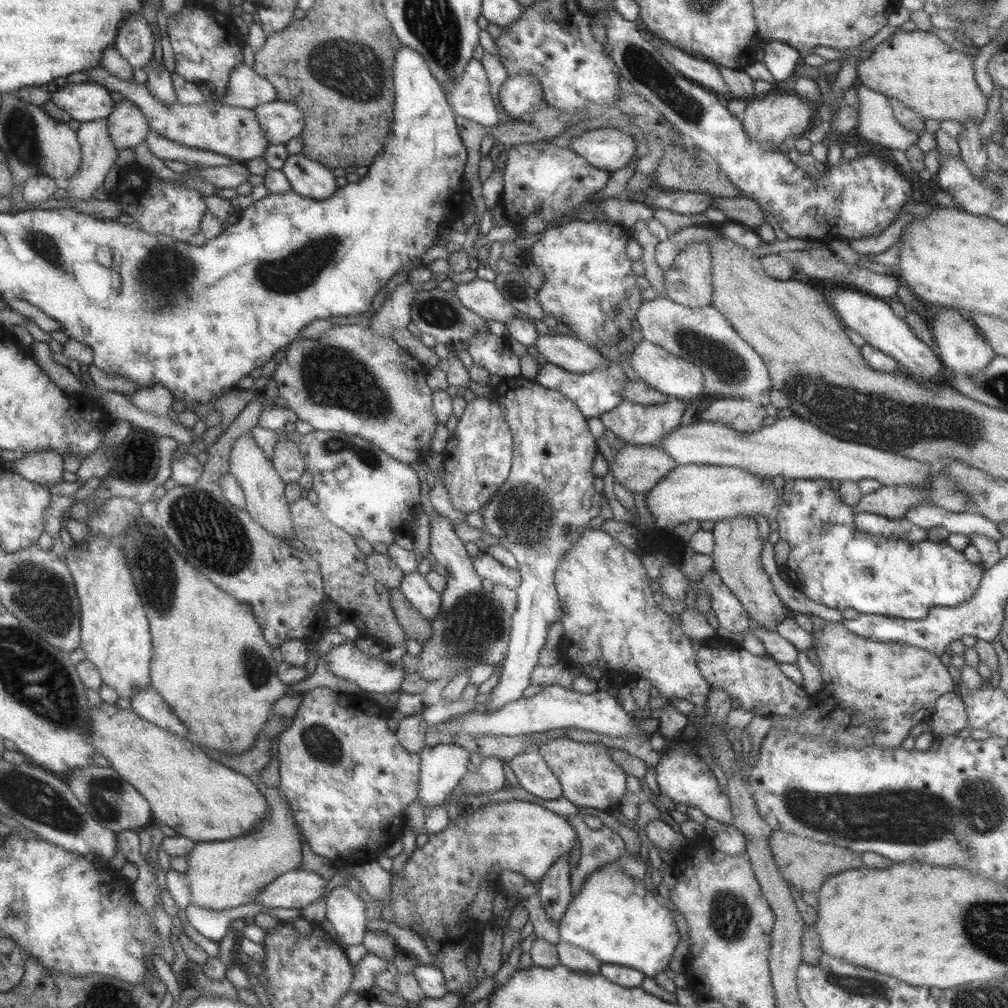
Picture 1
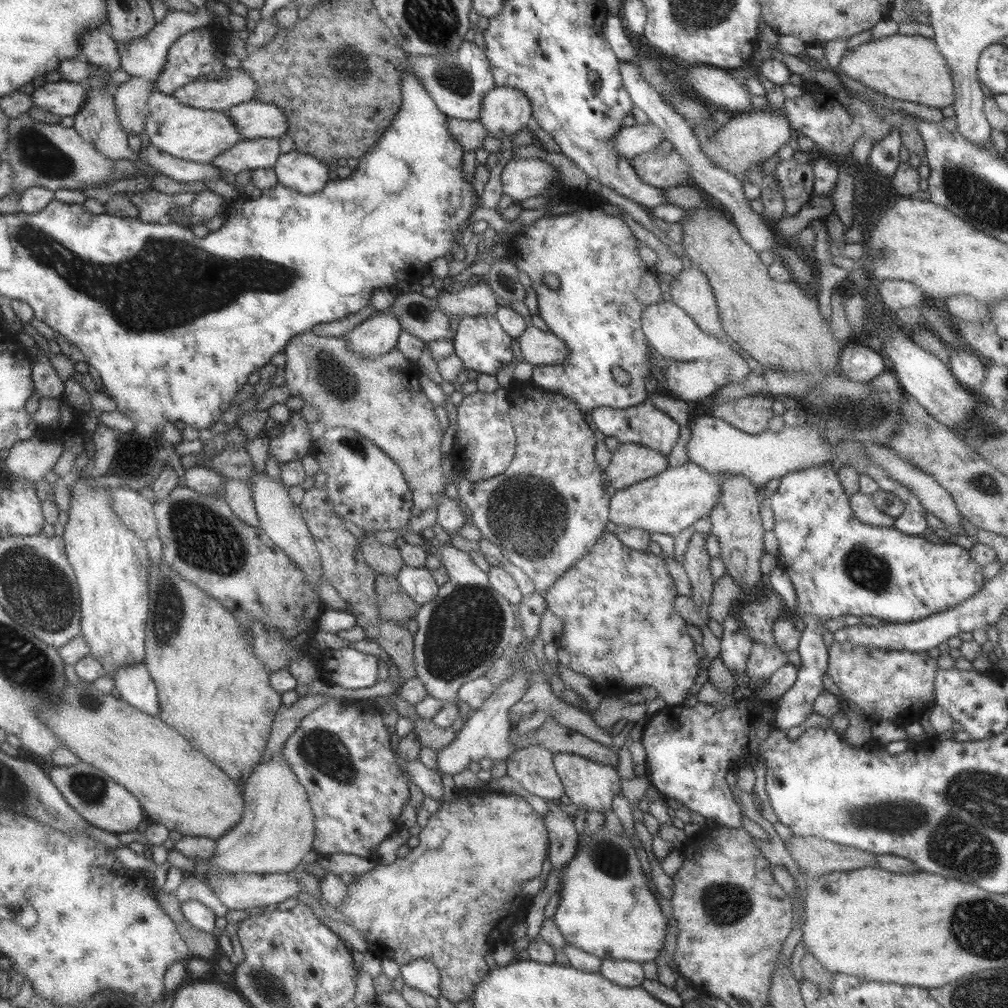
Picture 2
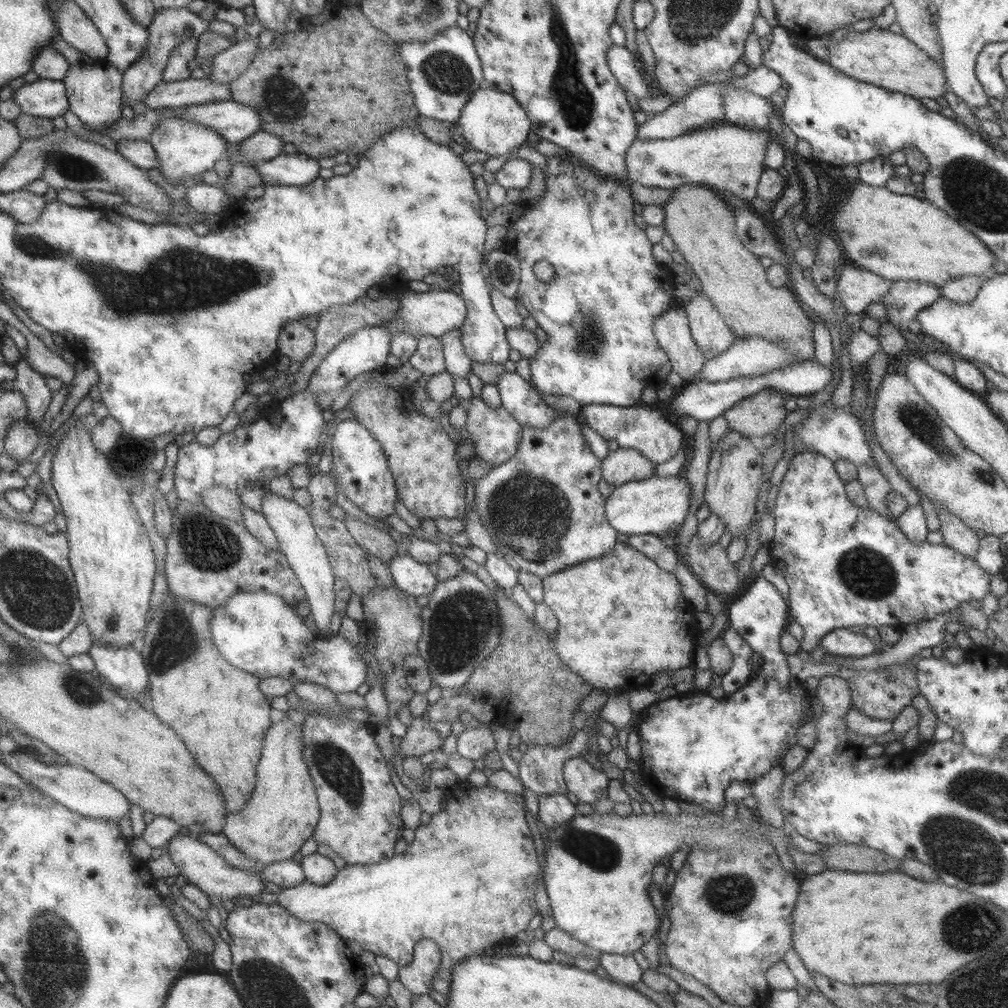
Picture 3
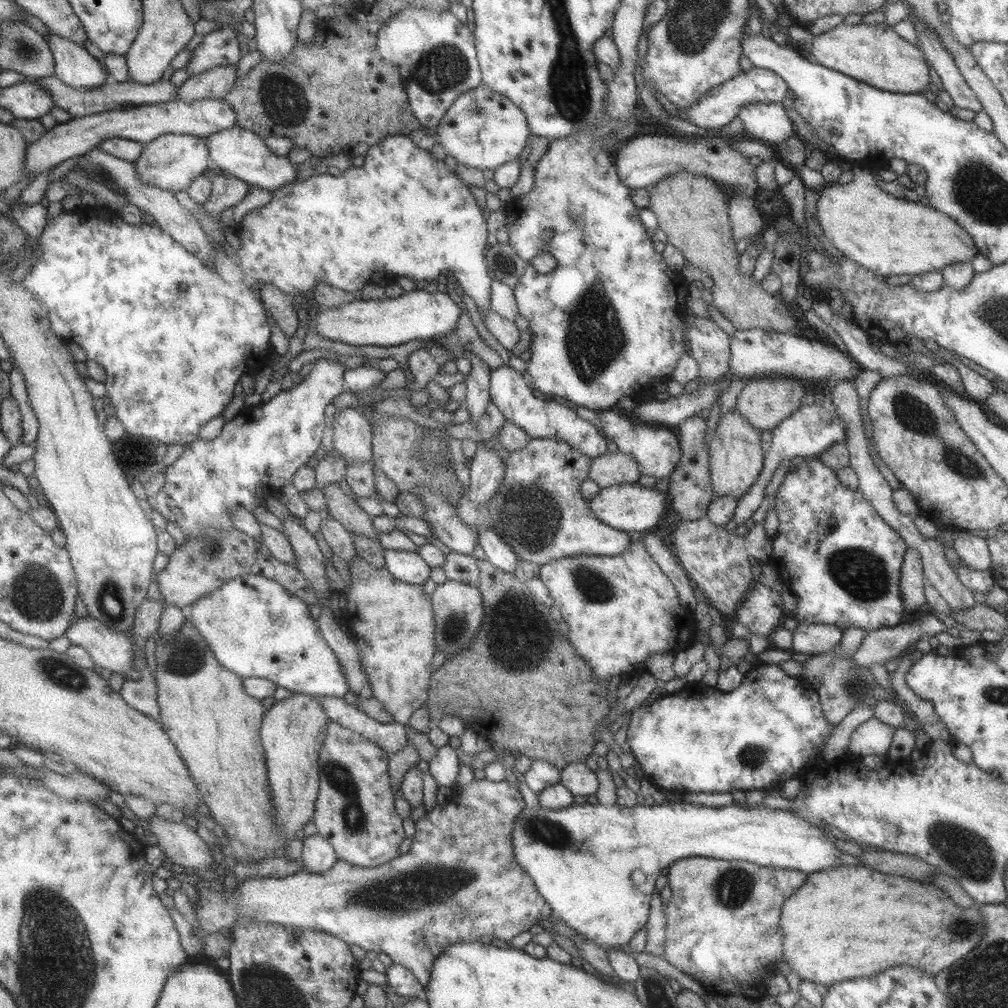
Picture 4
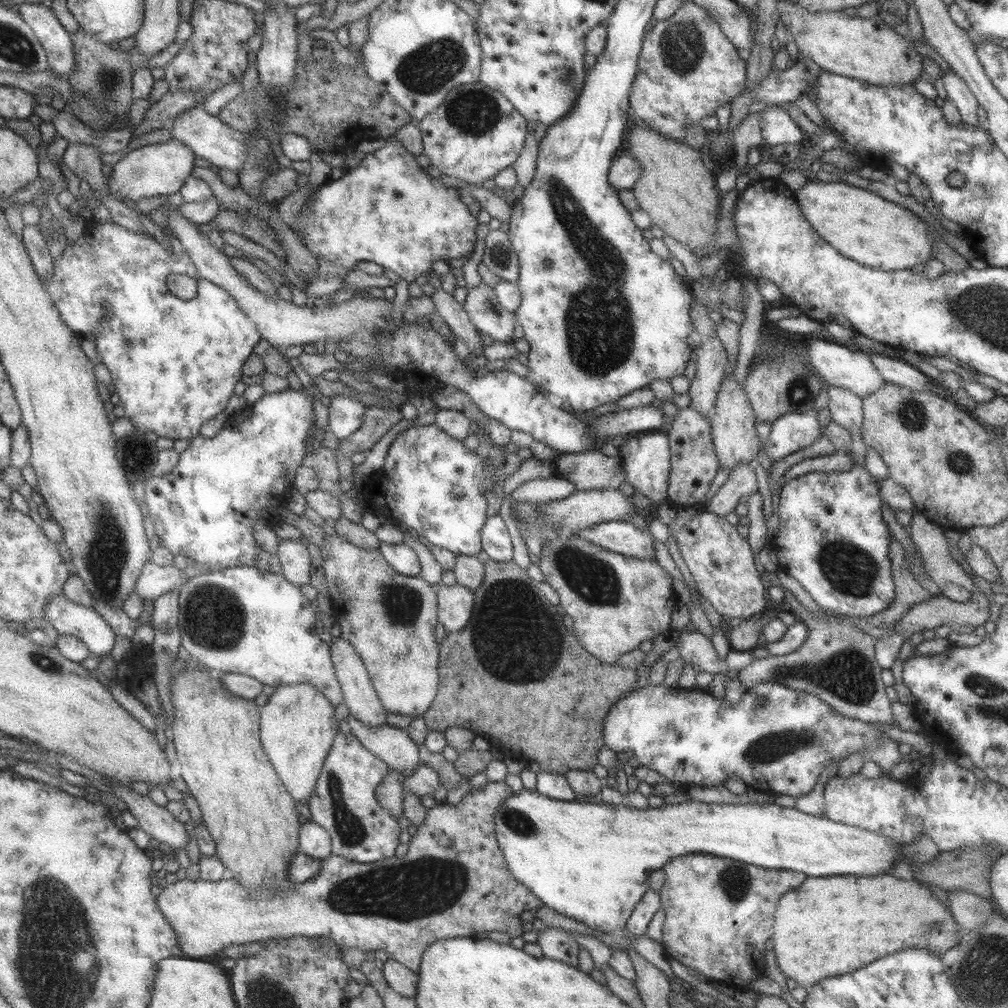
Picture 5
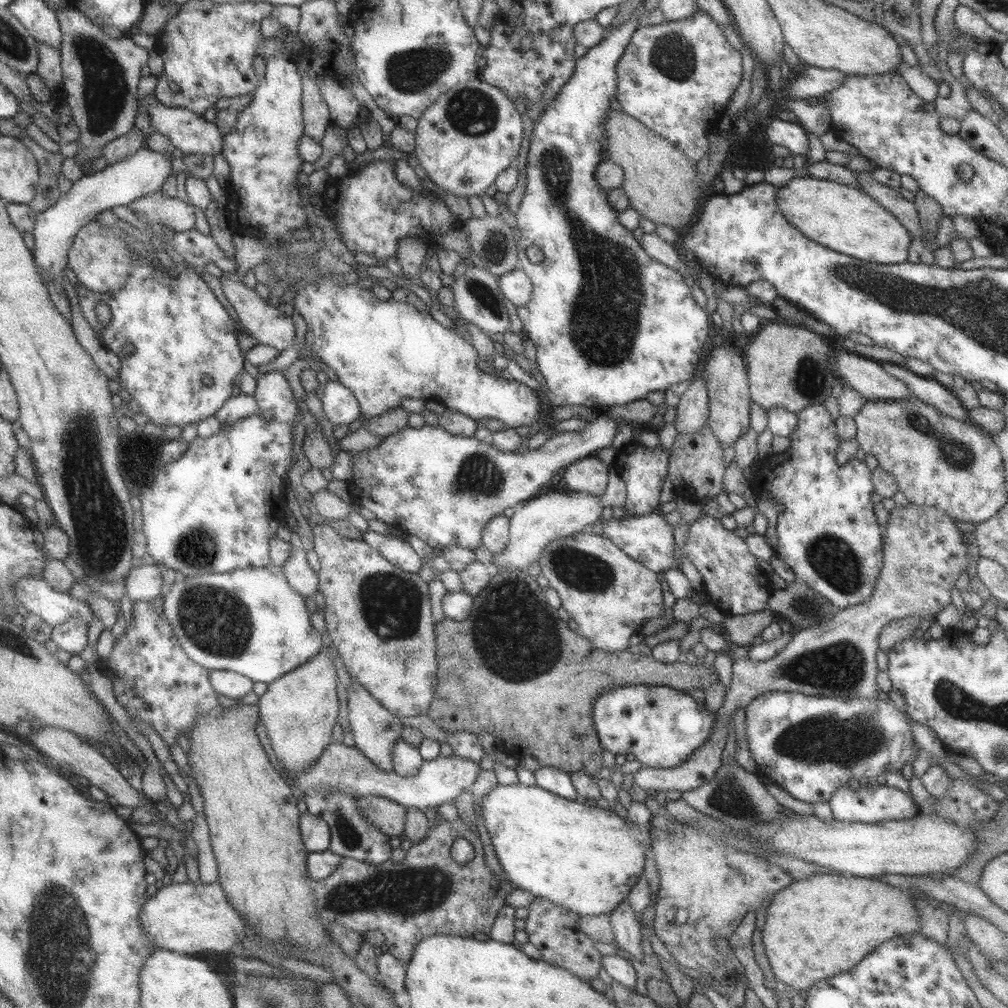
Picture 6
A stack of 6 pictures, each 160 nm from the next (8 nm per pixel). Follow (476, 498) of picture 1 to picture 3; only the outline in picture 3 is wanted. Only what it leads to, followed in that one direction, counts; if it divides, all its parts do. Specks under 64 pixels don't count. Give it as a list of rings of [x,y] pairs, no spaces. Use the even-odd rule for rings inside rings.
[[[479,396],[469,398],[470,403],[466,412],[464,428],[469,433],[466,441],[475,447],[476,455],[496,467],[508,461],[515,453],[522,439],[522,425],[520,425],[503,407],[489,408]]]

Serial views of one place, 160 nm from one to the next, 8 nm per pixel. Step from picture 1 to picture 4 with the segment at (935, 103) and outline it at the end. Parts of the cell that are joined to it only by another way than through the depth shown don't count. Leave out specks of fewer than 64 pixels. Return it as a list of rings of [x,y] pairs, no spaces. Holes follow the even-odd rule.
[[[841,22],[813,36],[808,52],[811,62],[887,92],[919,93],[927,88],[927,83],[930,82],[923,51],[901,39],[893,31],[892,26],[884,22],[877,24]]]

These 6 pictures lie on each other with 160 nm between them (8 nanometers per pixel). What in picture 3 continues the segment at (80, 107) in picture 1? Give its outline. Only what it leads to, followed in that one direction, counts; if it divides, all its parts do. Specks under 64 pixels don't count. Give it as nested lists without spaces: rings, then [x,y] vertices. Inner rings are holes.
[[[38,78],[31,83],[24,82],[10,98],[22,114],[29,116],[54,119],[69,110],[64,84],[60,80]]]

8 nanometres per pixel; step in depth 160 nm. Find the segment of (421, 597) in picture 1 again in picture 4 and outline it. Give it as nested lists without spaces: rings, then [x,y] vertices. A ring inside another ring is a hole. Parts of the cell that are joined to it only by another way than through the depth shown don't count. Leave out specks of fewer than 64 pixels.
[[[384,549],[384,567],[397,580],[421,586],[429,579],[431,570],[416,551],[391,549]]]

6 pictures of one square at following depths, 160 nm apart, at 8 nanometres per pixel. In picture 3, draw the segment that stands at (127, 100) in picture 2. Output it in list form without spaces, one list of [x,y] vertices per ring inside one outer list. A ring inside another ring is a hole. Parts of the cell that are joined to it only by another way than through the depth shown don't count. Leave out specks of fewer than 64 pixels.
[[[158,8],[151,22],[146,26],[146,45],[140,59],[122,70],[122,94],[127,96],[128,100],[143,102],[145,95],[161,82],[163,69],[170,52],[188,38],[198,37],[199,34],[205,32],[208,24],[209,22],[205,22],[199,17],[198,10],[195,9]]]

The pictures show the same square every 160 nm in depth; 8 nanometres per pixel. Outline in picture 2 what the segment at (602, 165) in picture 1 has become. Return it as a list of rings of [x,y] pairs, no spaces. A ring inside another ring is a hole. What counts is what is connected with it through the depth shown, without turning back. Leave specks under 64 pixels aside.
[[[635,123],[633,126],[621,128],[611,141],[611,148],[619,158],[631,161],[633,156],[654,151],[663,141],[663,134],[653,126],[653,123]]]

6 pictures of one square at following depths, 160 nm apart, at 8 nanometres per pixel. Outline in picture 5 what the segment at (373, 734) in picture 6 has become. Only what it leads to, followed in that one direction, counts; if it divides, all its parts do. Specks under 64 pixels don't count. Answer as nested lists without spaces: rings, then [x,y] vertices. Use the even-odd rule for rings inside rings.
[[[333,637],[330,647],[330,658],[334,667],[335,678],[340,684],[342,702],[346,704],[349,715],[353,716],[353,719],[357,719],[365,727],[379,727],[379,725],[386,724],[385,715],[387,715],[388,711],[383,708],[377,698],[367,671],[365,671],[361,659],[355,653],[355,649],[346,640],[340,637]]]

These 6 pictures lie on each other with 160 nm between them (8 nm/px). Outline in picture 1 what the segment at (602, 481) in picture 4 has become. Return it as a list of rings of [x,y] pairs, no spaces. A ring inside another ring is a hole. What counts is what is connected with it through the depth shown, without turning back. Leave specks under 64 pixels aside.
[[[626,443],[617,447],[611,462],[611,476],[628,492],[646,494],[675,465],[676,462],[658,447]]]

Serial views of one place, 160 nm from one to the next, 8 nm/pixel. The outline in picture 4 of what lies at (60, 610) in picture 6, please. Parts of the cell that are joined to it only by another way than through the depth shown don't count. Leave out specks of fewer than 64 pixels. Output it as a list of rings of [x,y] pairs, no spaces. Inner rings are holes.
[[[91,616],[75,617],[63,634],[71,645],[83,648],[97,667],[120,674],[133,666],[133,646],[124,633],[115,633]]]

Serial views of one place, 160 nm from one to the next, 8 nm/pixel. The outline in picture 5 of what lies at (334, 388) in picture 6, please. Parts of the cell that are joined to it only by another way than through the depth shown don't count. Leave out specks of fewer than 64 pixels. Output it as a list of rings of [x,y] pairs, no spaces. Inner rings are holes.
[[[351,395],[331,397],[328,407],[327,429],[339,440],[347,438],[359,428],[365,409],[366,407],[357,397]]]

